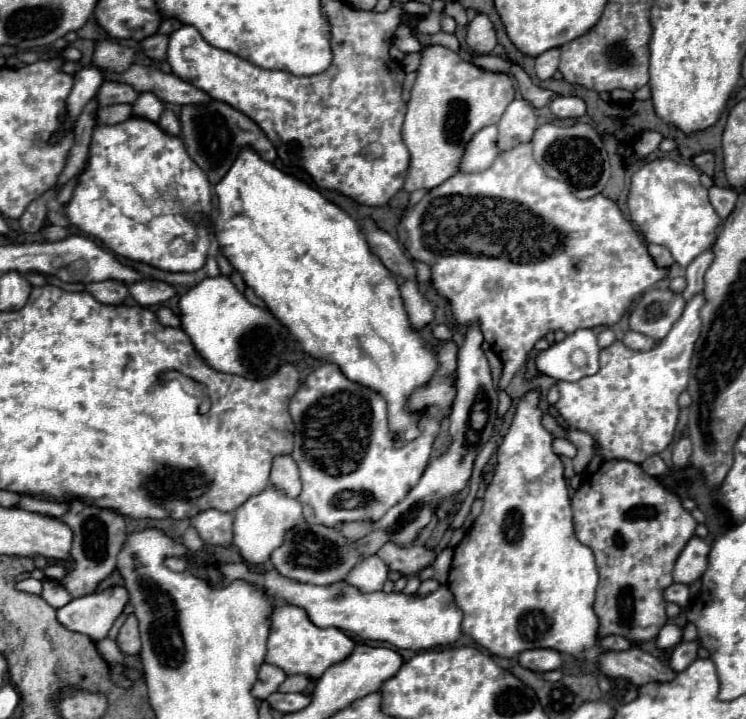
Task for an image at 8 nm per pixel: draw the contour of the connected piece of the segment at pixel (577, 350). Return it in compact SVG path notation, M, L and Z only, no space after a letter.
M577 330L567 334L565 340L543 350L537 356L539 372L565 382L581 380L583 376L593 376L599 370L597 336L593 330Z

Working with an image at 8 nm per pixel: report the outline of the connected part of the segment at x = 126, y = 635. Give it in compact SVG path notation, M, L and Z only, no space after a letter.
M127 616L125 624L121 626L119 638L117 638L117 646L125 652L125 654L139 654L141 650L141 640L139 640L139 630L137 630L137 620L131 616Z

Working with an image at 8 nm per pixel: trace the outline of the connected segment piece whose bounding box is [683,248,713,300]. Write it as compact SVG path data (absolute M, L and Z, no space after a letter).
M707 248L705 252L701 252L689 266L687 266L687 288L685 288L685 300L689 300L693 294L701 292L703 290L703 284L705 284L705 272L709 270L713 262L713 248Z

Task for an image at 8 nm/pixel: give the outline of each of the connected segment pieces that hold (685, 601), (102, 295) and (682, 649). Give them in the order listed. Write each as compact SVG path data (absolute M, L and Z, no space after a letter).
M671 584L669 588L663 590L663 598L667 602L675 602L681 608L689 606L689 588L685 584Z
M121 280L91 282L91 284L85 286L85 290L89 294L93 294L93 298L97 298L97 302L105 302L105 304L123 304L123 300L129 294L127 284L121 282Z
M681 642L673 650L671 666L675 672L685 670L685 666L689 666L689 662L693 662L693 658L697 658L697 646L699 646L699 642Z

